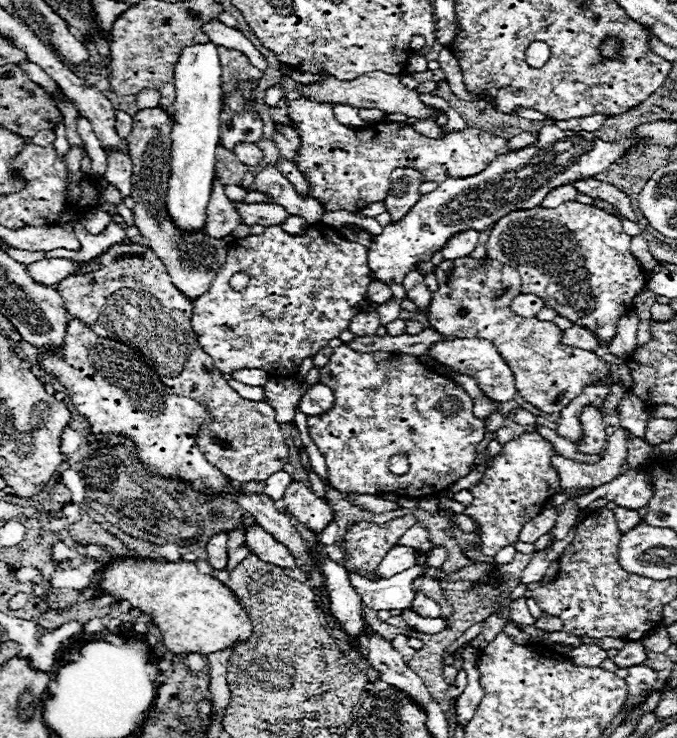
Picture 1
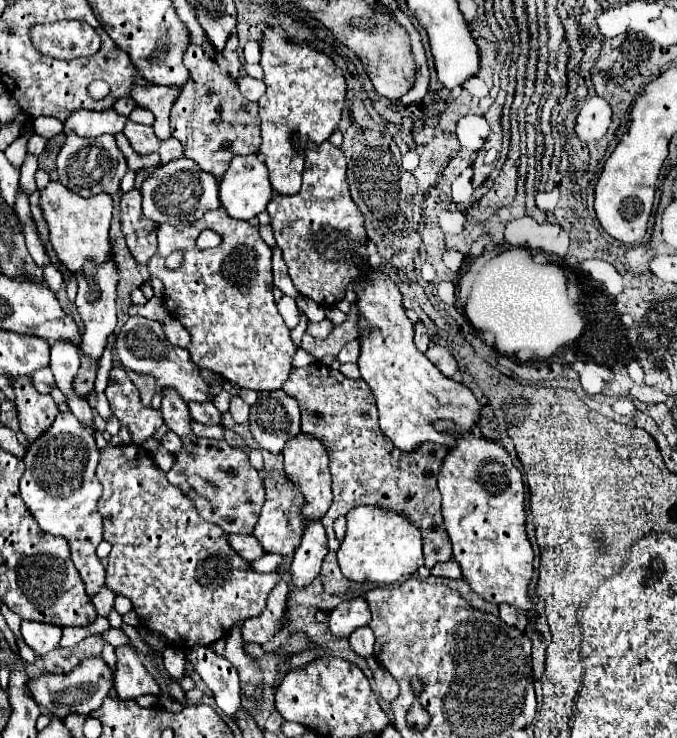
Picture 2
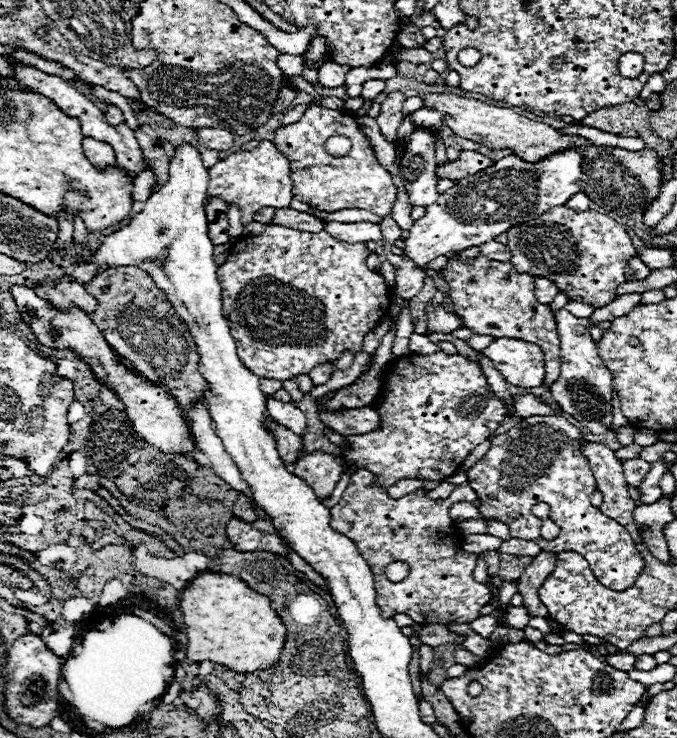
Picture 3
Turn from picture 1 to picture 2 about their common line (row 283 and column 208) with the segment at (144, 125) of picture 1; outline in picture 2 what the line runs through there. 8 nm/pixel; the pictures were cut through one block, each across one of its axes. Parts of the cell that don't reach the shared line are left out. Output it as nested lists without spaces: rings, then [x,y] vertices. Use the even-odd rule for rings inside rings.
[[[186,156],[156,168],[152,176],[142,184],[140,192],[144,198],[144,216],[154,220],[156,224],[190,224],[202,218],[206,212],[220,208],[216,178],[198,168],[198,164],[194,164]]]

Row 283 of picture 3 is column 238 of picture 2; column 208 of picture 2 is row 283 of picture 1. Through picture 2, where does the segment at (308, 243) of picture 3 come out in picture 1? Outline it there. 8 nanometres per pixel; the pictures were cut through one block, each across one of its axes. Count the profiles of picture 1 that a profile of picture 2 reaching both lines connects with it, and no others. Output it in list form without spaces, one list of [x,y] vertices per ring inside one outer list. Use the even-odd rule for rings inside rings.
[[[312,224],[306,232],[296,236],[284,232],[280,226],[270,226],[264,234],[236,238],[228,246],[226,262],[216,280],[210,284],[208,292],[194,302],[192,330],[198,344],[212,356],[216,368],[224,374],[244,368],[266,370],[272,378],[298,372],[304,358],[314,356],[332,338],[348,330],[350,320],[358,314],[356,304],[366,300],[368,284],[372,282],[368,276],[366,252],[362,244],[342,238],[336,228],[326,224]],[[236,272],[244,272],[250,278],[248,288],[242,292],[230,288],[230,276]]]

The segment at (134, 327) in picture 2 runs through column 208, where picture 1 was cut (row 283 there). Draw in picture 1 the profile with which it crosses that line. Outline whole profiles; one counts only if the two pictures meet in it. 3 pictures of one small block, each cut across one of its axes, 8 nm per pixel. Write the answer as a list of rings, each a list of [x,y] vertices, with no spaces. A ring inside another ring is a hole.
[[[544,126],[540,130],[538,148],[526,146],[526,148],[508,152],[504,156],[498,156],[484,172],[480,172],[476,176],[468,176],[464,180],[448,178],[434,192],[422,194],[418,204],[408,212],[408,216],[404,216],[396,224],[388,224],[384,228],[384,232],[380,236],[376,236],[376,240],[368,248],[368,264],[376,272],[376,278],[382,280],[384,284],[402,284],[408,270],[412,270],[416,264],[416,254],[424,254],[424,262],[430,262],[430,258],[436,252],[440,252],[454,234],[464,232],[464,230],[482,232],[482,230],[494,226],[496,220],[500,220],[508,212],[532,210],[532,208],[540,206],[542,200],[546,198],[546,194],[552,192],[554,188],[570,184],[574,180],[592,178],[592,176],[600,174],[602,170],[606,170],[612,162],[616,162],[618,156],[622,156],[622,152],[628,146],[630,146],[628,140],[608,144],[608,142],[596,138],[592,132],[568,132],[568,130],[560,130],[558,126]]]

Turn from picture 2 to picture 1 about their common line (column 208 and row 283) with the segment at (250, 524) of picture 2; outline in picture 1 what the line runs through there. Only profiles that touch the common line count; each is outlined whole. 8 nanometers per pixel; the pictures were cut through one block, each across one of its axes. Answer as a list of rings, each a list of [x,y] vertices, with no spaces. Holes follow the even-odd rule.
[[[490,258],[444,260],[438,264],[438,290],[428,306],[428,322],[442,336],[476,336],[490,340],[510,364],[518,394],[546,414],[556,414],[568,406],[588,384],[614,384],[610,364],[594,352],[564,346],[562,330],[554,322],[516,316],[508,304],[520,294],[520,274]]]

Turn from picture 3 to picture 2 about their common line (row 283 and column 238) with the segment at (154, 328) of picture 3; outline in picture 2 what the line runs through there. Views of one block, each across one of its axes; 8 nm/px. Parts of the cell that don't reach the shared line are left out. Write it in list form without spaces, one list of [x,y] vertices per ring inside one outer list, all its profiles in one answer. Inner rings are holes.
[[[190,42],[184,54],[184,66],[190,70],[190,78],[170,112],[172,136],[184,146],[186,158],[192,158],[204,172],[210,172],[220,180],[234,156],[258,152],[258,104],[246,100],[240,94],[236,82],[226,72],[220,72],[220,66],[214,64],[194,42]]]

